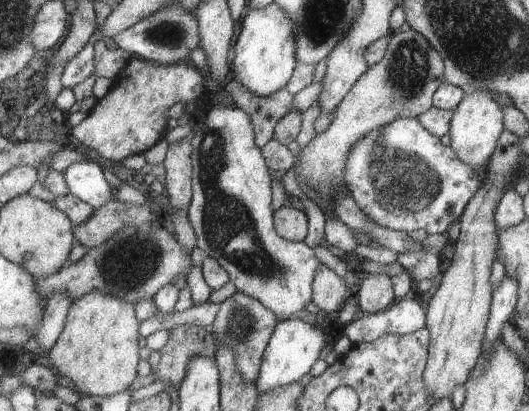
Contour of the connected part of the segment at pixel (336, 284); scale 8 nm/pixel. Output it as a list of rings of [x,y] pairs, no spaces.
[[[320,264],[313,282],[313,303],[320,309],[329,312],[339,312],[350,296],[355,294],[355,288],[349,286],[346,277],[341,277]]]

